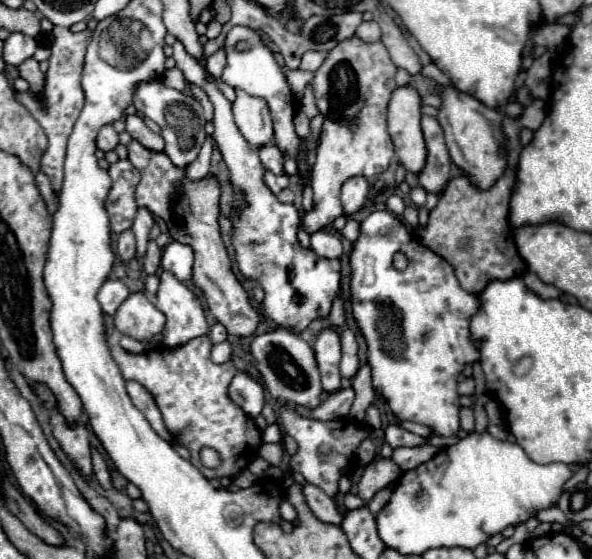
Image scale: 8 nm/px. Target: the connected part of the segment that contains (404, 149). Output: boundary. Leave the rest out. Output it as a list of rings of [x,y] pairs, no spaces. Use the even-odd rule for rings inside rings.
[[[396,87],[392,91],[390,103],[388,103],[388,133],[394,141],[394,149],[398,155],[398,161],[412,173],[420,173],[424,163],[426,163],[426,145],[424,145],[424,137],[422,137],[422,129],[420,129],[420,95],[416,89],[412,87]]]

